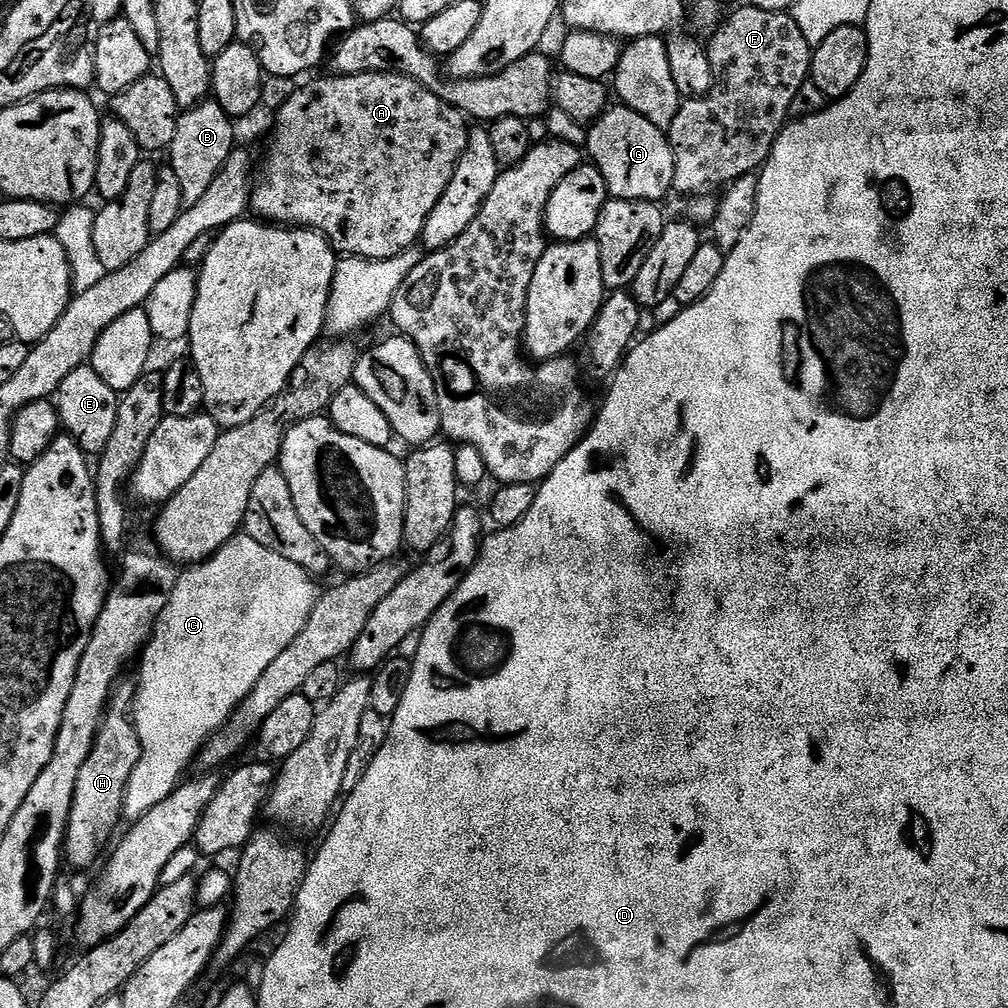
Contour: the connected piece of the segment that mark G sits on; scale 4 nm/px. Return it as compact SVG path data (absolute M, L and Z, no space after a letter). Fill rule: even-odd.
M612 106L608 111L591 125L586 132L586 144L588 140L588 152L591 163L606 178L608 195L613 200L650 200L653 202L663 201L667 192L673 191L674 182L674 154L668 141L665 129L654 126L642 114L625 106Z

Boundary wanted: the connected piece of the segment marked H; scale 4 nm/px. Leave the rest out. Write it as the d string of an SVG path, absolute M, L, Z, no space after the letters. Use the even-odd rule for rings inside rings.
M127 678L117 680L112 687L112 696L108 699L108 710L104 713L104 721L100 724L98 734L94 738L94 746L90 750L90 758L82 766L78 773L78 786L74 786L74 802L70 806L70 818L68 819L68 832L64 836L64 853L66 864L72 868L88 868L100 856L104 847L109 847L108 839L112 831L119 826L124 816L124 799L128 793L130 774L134 774L134 766L142 758L142 742L136 729L136 721L132 715L136 702L137 685L132 684Z

